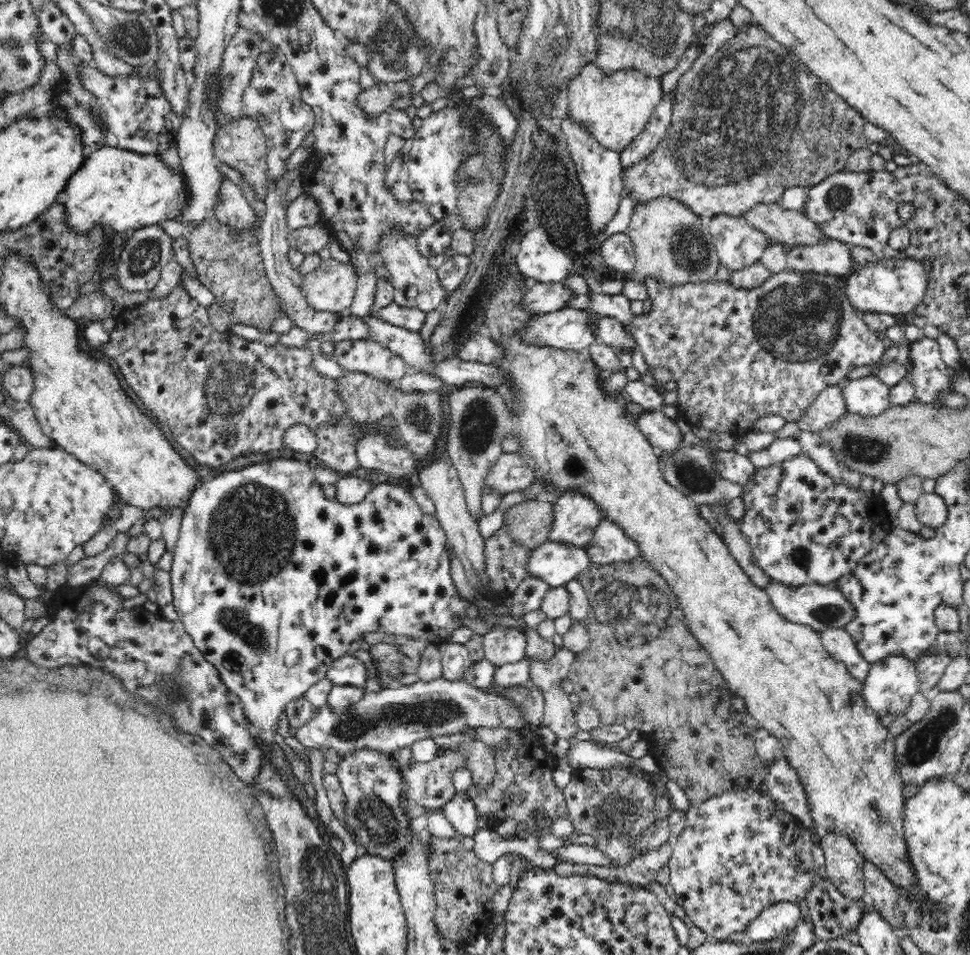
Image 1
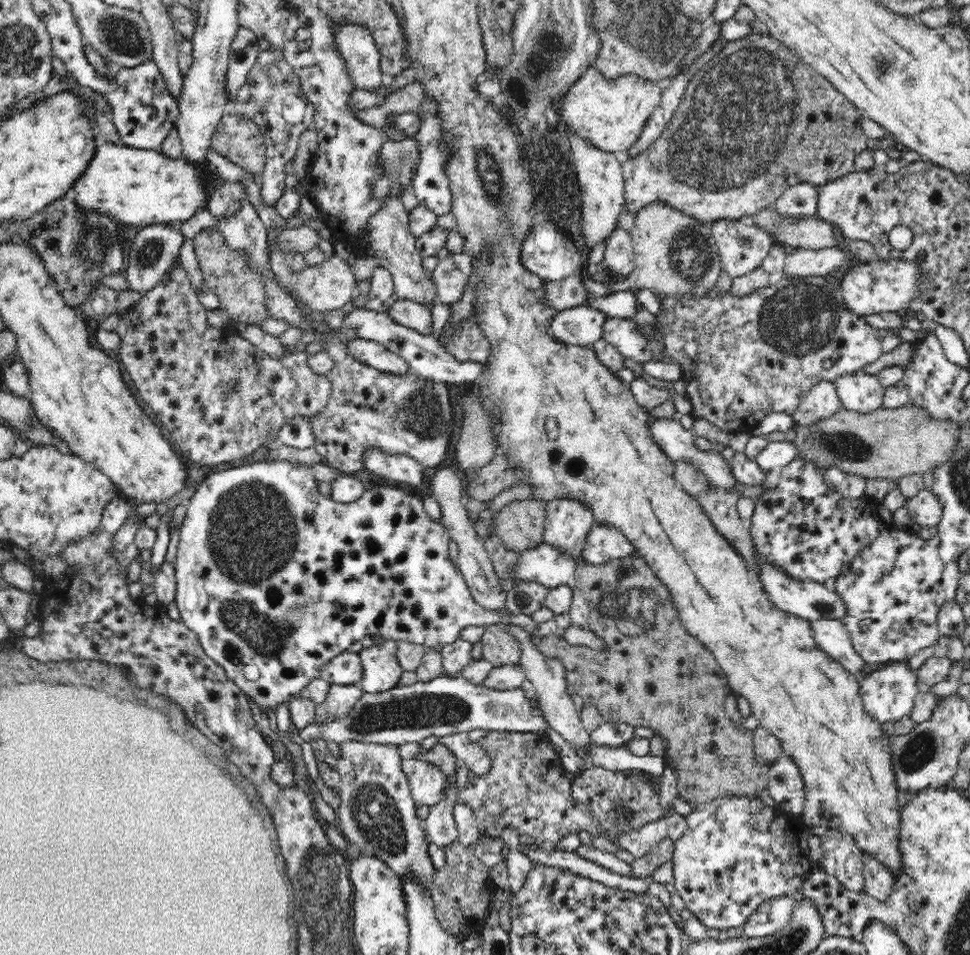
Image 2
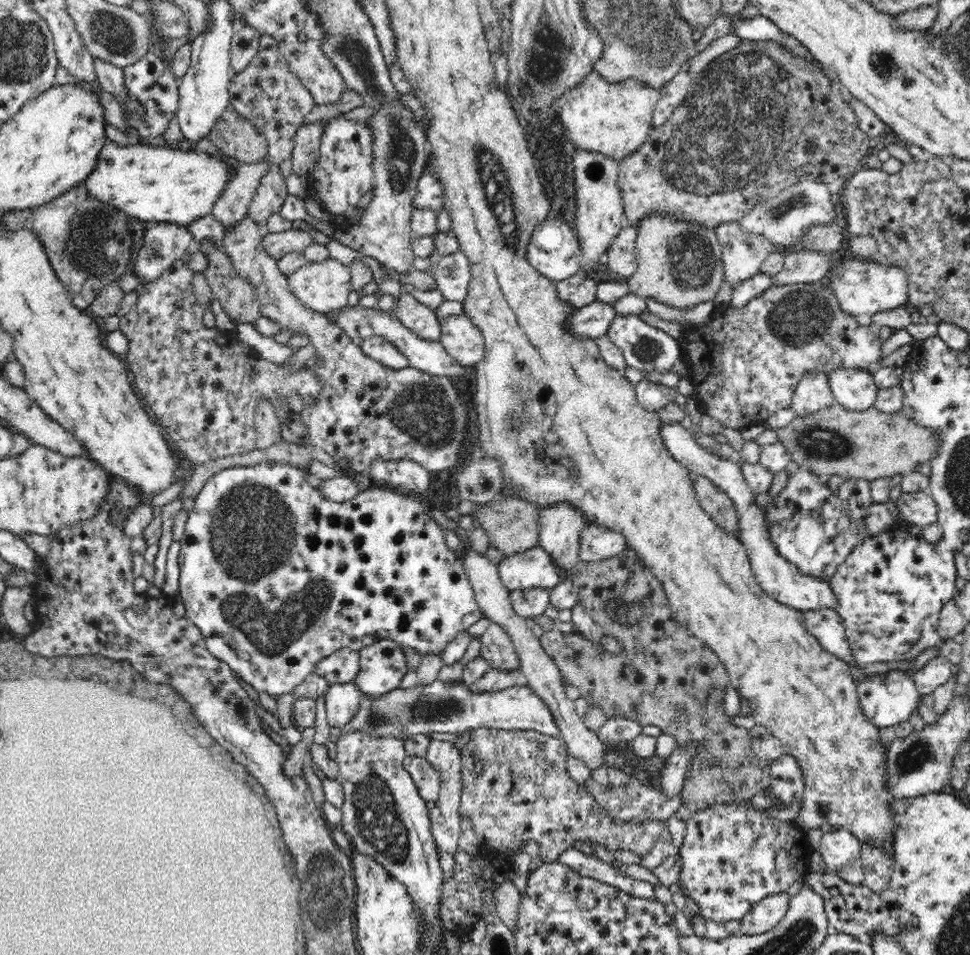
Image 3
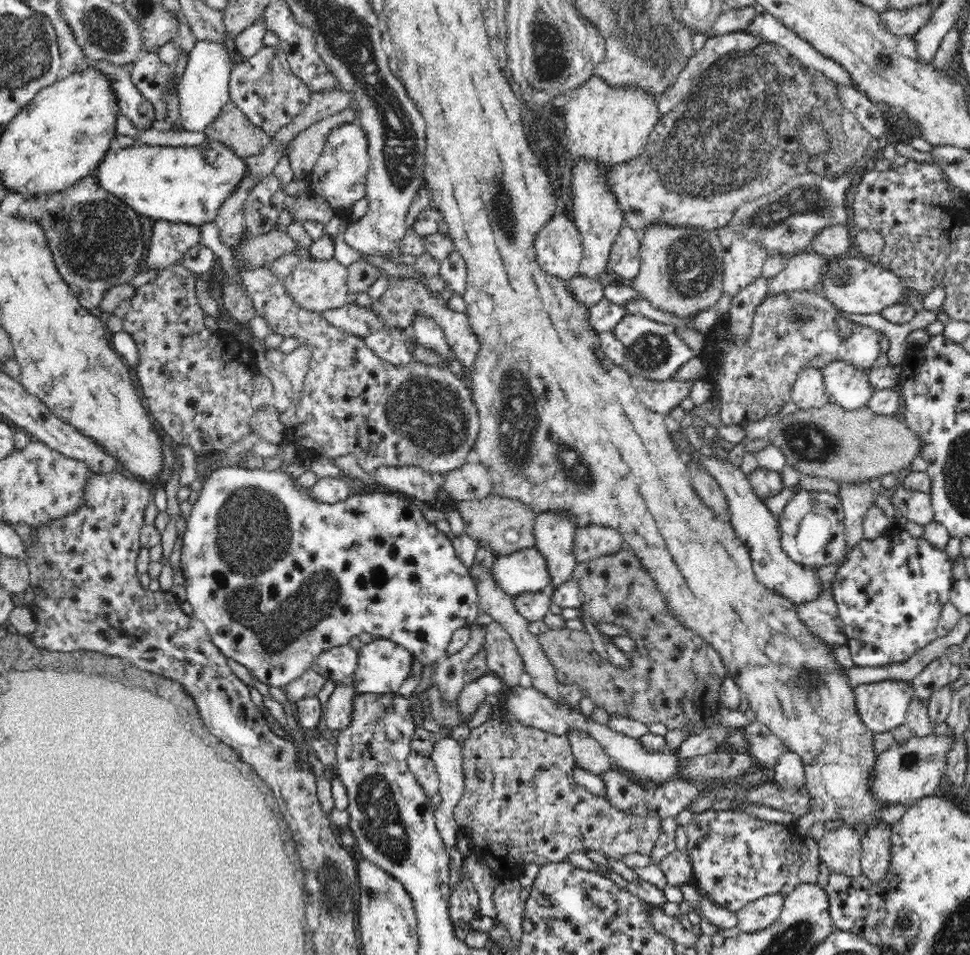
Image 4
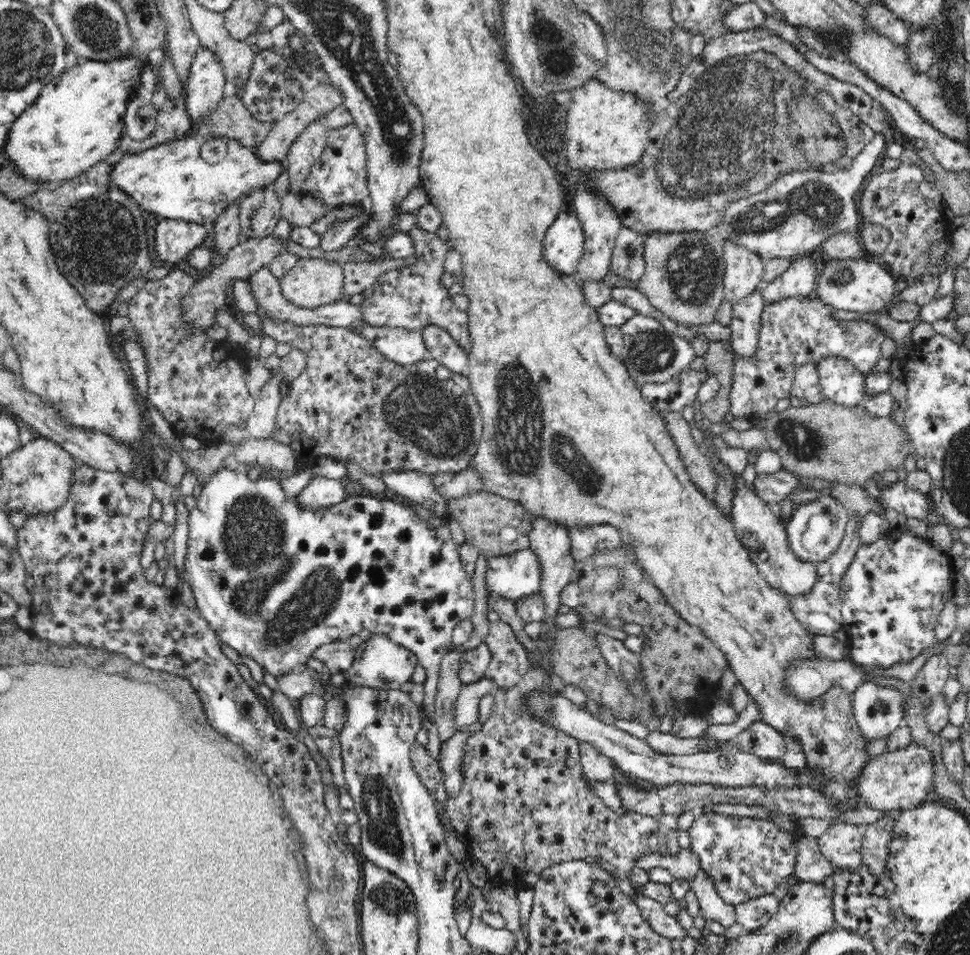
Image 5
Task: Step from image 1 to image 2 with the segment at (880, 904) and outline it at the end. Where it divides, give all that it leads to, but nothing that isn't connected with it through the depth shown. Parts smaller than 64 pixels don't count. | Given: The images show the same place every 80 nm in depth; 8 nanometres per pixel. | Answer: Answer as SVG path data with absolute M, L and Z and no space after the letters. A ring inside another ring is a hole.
M863 852L863 890L878 901L885 900L893 888L895 874L892 869L873 853Z

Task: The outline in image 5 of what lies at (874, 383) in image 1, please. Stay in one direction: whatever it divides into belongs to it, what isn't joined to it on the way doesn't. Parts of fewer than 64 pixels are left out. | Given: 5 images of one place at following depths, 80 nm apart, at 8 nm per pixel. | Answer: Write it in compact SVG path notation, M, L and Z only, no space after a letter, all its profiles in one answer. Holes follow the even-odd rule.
M824 356L816 360L815 367L825 400L846 406L857 406L864 396L865 374L848 359Z

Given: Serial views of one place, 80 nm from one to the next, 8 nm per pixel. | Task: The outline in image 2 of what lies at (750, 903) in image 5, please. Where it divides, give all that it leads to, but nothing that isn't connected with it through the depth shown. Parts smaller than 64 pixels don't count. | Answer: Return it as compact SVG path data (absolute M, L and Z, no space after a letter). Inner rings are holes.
M778 896L762 902L741 925L744 936L756 938L780 930L788 922L794 901L791 896Z

